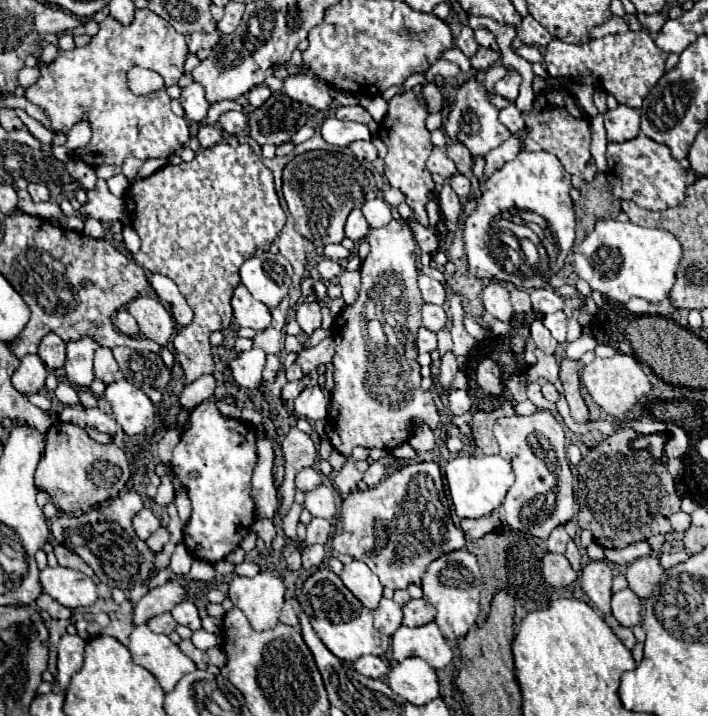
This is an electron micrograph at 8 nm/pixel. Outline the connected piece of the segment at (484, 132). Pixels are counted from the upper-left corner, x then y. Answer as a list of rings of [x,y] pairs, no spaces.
[[[495,63],[493,67],[487,69],[487,75],[485,75],[485,81],[479,83],[477,79],[469,79],[465,81],[457,95],[455,95],[455,101],[451,105],[451,111],[449,111],[449,117],[447,117],[447,123],[443,123],[443,129],[447,135],[455,135],[459,143],[467,145],[467,149],[473,153],[473,157],[485,157],[487,151],[499,147],[503,141],[507,141],[511,137],[509,129],[503,129],[503,123],[497,119],[499,111],[489,103],[487,95],[489,91],[493,91],[493,85],[507,75],[507,69],[501,65],[501,63]]]

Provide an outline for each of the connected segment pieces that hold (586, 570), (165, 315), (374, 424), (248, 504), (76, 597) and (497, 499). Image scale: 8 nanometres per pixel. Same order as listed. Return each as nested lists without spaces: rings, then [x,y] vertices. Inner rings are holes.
[[[591,561],[583,567],[581,587],[589,595],[589,599],[597,603],[597,607],[605,615],[607,625],[615,631],[619,621],[611,615],[611,607],[609,607],[609,601],[611,601],[611,595],[613,595],[611,593],[611,581],[613,581],[613,575],[611,575],[611,569],[605,561]]]
[[[137,297],[127,305],[127,311],[135,317],[141,333],[147,339],[151,339],[159,345],[167,345],[169,337],[173,335],[175,323],[173,323],[171,313],[159,299]]]
[[[391,219],[385,227],[371,229],[365,239],[371,245],[371,253],[361,263],[361,293],[355,305],[345,307],[333,321],[335,385],[331,391],[331,407],[325,431],[333,447],[347,459],[345,467],[333,477],[337,491],[343,495],[347,495],[361,481],[361,473],[355,469],[351,459],[353,447],[365,445],[365,447],[395,449],[397,445],[409,439],[409,431],[415,423],[415,417],[421,417],[431,429],[439,425],[439,413],[431,393],[429,391],[423,393],[419,389],[421,375],[419,375],[419,363],[415,361],[417,357],[415,333],[421,327],[421,307],[423,307],[423,299],[417,287],[417,241],[405,219]]]
[[[215,395],[191,409],[187,427],[173,449],[171,469],[193,503],[191,519],[183,527],[183,543],[193,559],[223,561],[251,531],[255,521],[255,501],[251,497],[251,477],[257,465],[255,437],[251,423],[225,417],[217,409]],[[189,473],[197,473],[197,477],[191,479]]]
[[[45,567],[39,583],[47,595],[69,609],[87,607],[97,601],[95,583],[87,575],[67,567]]]
[[[469,455],[469,457],[455,457],[445,465],[445,477],[451,491],[451,501],[456,515],[467,519],[479,519],[497,509],[515,481],[511,463],[499,455]]]

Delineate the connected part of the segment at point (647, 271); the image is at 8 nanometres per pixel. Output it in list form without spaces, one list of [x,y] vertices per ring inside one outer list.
[[[603,219],[595,223],[593,233],[589,233],[585,241],[579,245],[573,267],[575,267],[575,273],[591,285],[593,291],[601,291],[609,299],[615,299],[621,303],[633,297],[641,297],[647,301],[661,301],[667,297],[667,293],[671,291],[671,285],[675,283],[675,271],[679,267],[679,261],[681,261],[681,245],[673,233],[663,229],[639,227],[631,221],[621,223],[617,219]]]

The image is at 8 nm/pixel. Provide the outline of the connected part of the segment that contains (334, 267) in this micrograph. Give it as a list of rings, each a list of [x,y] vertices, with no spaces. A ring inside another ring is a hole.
[[[321,259],[317,263],[317,271],[319,271],[323,281],[335,281],[341,275],[341,265],[337,261],[331,261],[331,259]]]

